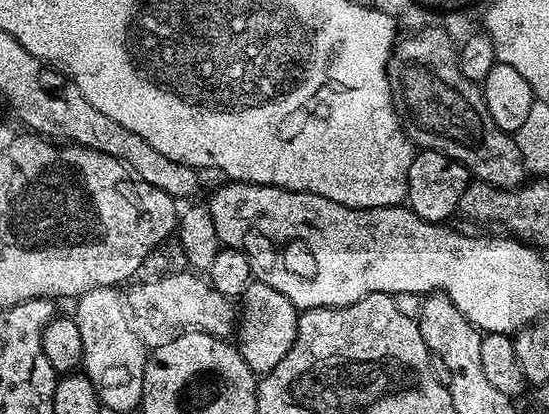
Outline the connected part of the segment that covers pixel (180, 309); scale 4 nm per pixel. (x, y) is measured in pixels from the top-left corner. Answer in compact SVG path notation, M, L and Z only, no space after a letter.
M169 271L164 275L166 277L157 277L154 281L143 282L142 285L134 284L132 286L134 289L127 293L128 313L132 318L132 326L146 347L160 345L163 335L172 334L174 331L194 329L200 333L226 339L234 336L239 313L230 298L215 291L215 287L196 272Z

